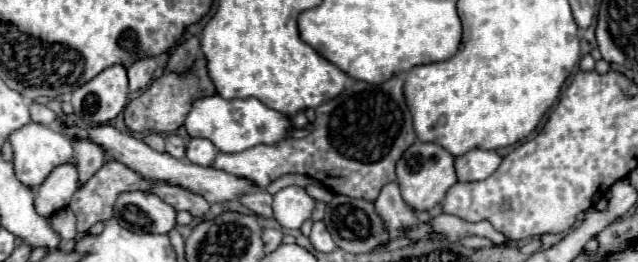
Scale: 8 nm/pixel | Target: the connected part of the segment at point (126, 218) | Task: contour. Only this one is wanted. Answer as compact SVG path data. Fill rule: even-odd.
M125 193L119 195L115 203L115 217L121 221L121 227L133 233L163 233L167 235L177 227L177 211L161 201L157 195L149 193Z

